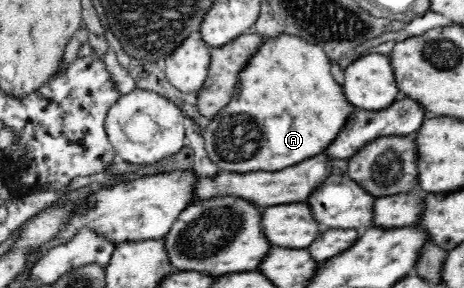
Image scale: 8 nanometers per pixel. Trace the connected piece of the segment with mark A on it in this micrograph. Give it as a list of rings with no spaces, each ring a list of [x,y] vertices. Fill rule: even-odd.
[[[275,37],[273,43],[263,45],[259,53],[249,61],[247,69],[243,69],[239,75],[239,93],[231,99],[229,105],[214,115],[202,132],[204,148],[211,161],[225,173],[281,171],[327,149],[329,137],[331,141],[337,139],[345,127],[341,123],[349,119],[355,109],[352,103],[349,103],[349,107],[343,107],[345,103],[349,101],[343,93],[343,87],[339,87],[331,75],[331,59],[319,45],[311,45],[297,37]]]

